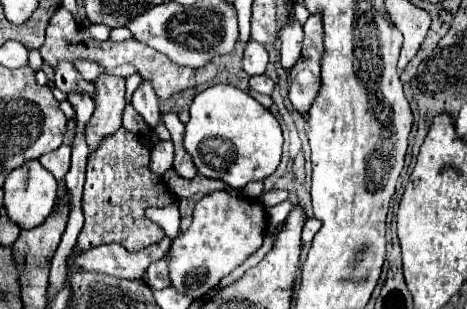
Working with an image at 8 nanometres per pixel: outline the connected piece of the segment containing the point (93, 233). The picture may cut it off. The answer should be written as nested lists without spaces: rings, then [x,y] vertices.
[[[123,126],[117,134],[105,136],[89,154],[87,180],[81,200],[85,224],[77,240],[77,250],[115,242],[129,251],[139,251],[149,244],[157,244],[165,236],[163,228],[145,216],[145,210],[149,206],[163,208],[167,204],[177,204],[179,198],[167,188],[163,178],[149,168],[149,162],[151,148],[145,146],[137,134],[123,130]]]

